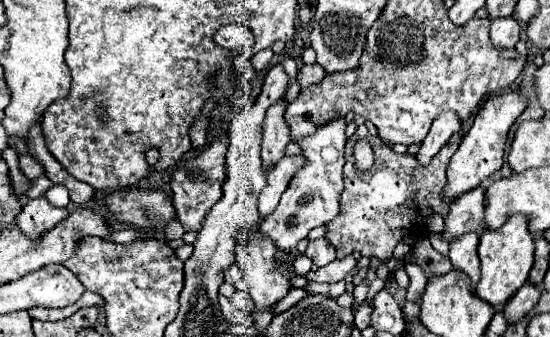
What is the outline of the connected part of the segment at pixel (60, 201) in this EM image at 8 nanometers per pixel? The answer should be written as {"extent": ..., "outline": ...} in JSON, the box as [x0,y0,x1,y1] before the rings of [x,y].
{"extent":[46,186,70,206],"outline":[[[52,186],[46,192],[46,198],[50,200],[50,204],[56,204],[56,206],[68,206],[70,204],[70,194],[68,194],[68,188],[64,188],[64,186]]]}

